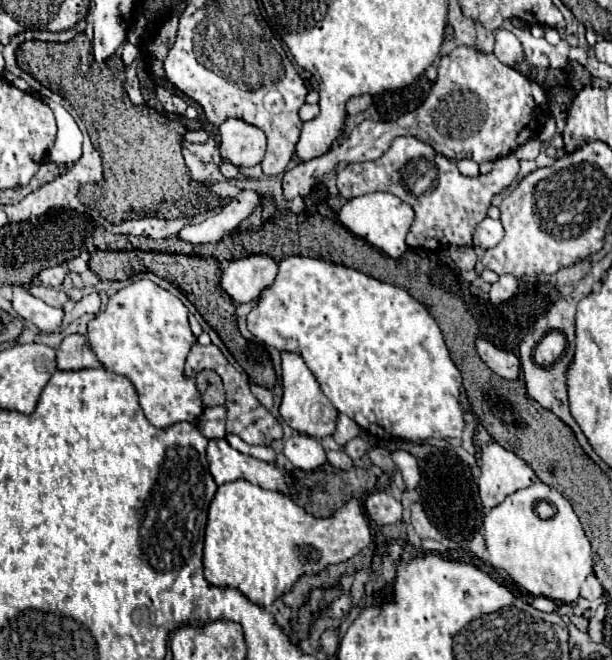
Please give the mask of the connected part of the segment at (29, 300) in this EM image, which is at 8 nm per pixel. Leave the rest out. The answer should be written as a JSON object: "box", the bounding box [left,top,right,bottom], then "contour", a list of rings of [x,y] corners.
{"box":[13,286,63,332],"contour":[[[13,286],[13,310],[23,318],[33,322],[41,332],[53,332],[59,328],[63,310],[45,304],[41,298],[27,292],[25,286]]]}

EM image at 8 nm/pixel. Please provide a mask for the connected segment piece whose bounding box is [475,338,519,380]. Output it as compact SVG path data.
M477 338L475 340L475 346L477 346L477 352L479 352L481 360L495 374L499 374L501 378L507 378L507 380L515 380L519 376L519 366L517 366L519 364L519 358L513 352L507 352L503 348L497 348L495 344L491 344L485 338Z

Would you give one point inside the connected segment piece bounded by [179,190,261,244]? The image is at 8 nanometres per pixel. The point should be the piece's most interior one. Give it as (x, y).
(227, 218)

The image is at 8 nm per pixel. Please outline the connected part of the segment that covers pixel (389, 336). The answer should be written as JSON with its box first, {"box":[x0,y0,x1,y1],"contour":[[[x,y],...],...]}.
{"box":[247,256,463,442],"contour":[[[287,256],[279,262],[279,274],[275,278],[275,282],[271,286],[267,286],[259,298],[257,304],[253,306],[253,310],[247,314],[247,328],[249,332],[261,340],[267,346],[277,348],[279,352],[293,352],[299,354],[307,368],[313,372],[315,380],[319,382],[321,392],[329,398],[329,402],[343,414],[347,414],[349,418],[353,418],[363,430],[367,430],[369,434],[381,438],[381,440],[395,440],[395,438],[405,438],[411,442],[425,442],[429,438],[459,438],[463,432],[463,412],[459,406],[459,388],[461,388],[461,374],[455,368],[455,364],[451,362],[449,350],[443,344],[443,336],[441,330],[437,326],[437,322],[431,318],[431,314],[427,312],[427,308],[423,304],[419,304],[407,290],[375,280],[359,270],[341,266],[341,264],[333,264],[321,258],[307,258],[307,256]]]}

